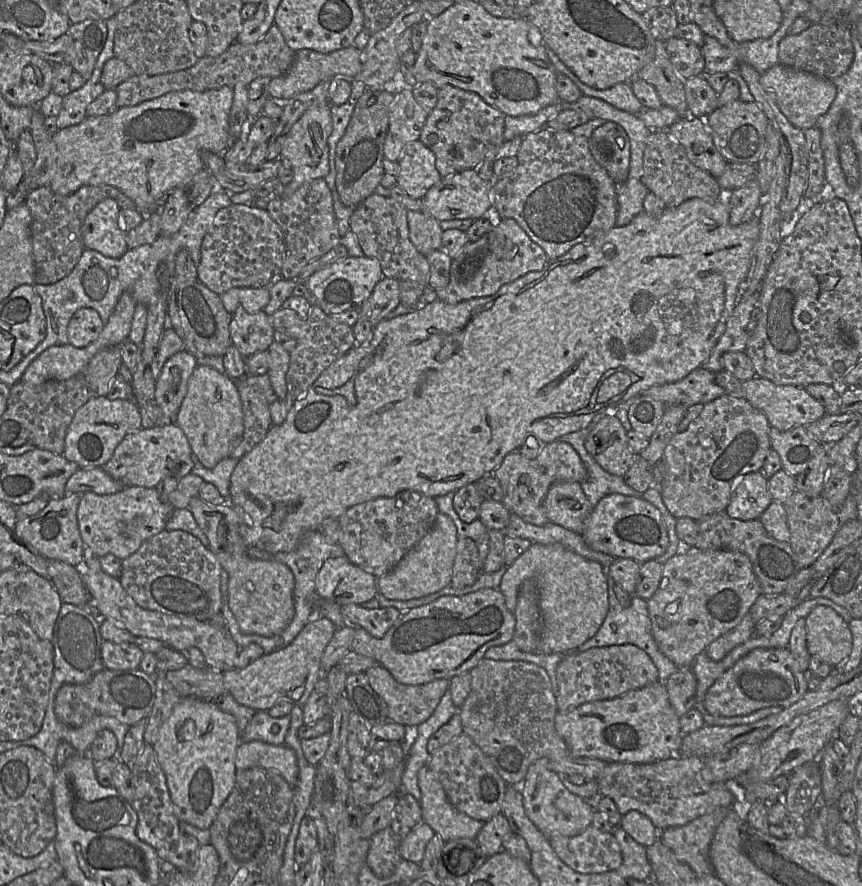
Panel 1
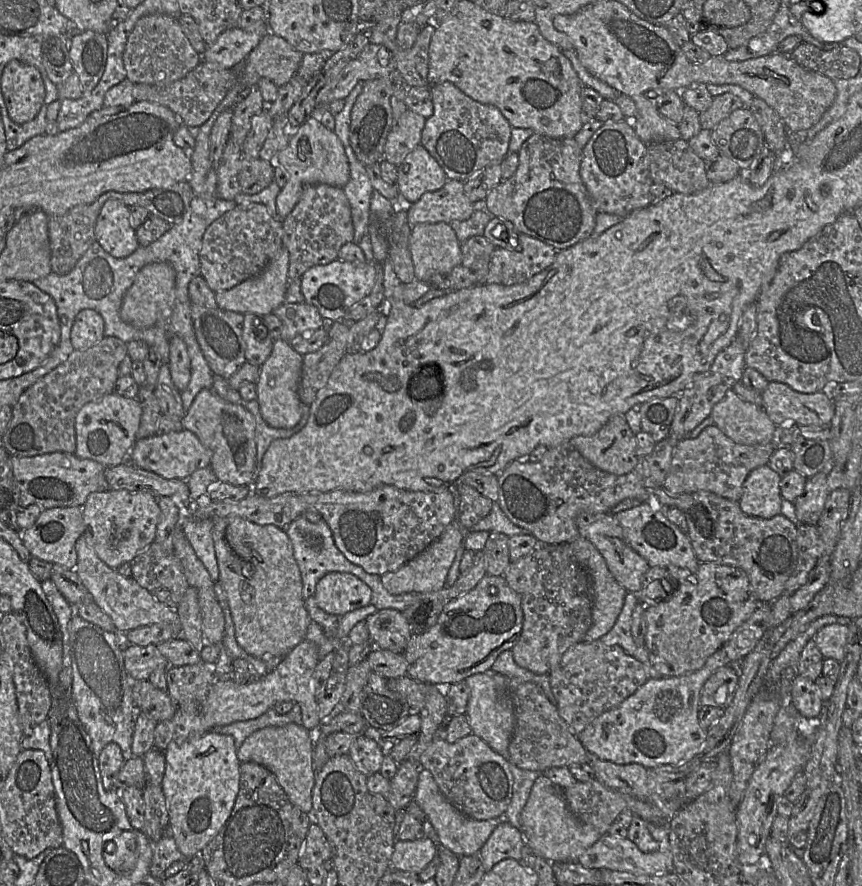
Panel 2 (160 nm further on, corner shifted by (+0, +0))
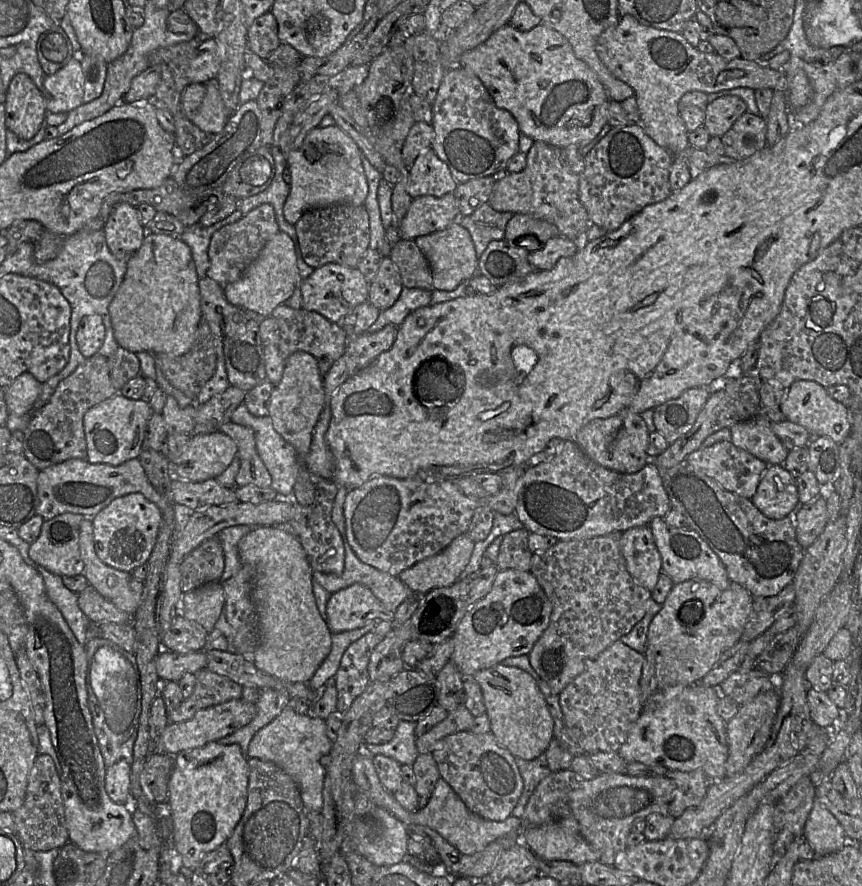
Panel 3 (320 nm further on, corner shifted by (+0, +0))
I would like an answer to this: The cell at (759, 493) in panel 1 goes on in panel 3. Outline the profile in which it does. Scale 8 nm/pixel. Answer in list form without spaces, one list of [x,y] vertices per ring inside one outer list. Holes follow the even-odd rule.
[[[769,465],[751,501],[767,518],[793,516],[800,505],[796,479],[782,465]]]

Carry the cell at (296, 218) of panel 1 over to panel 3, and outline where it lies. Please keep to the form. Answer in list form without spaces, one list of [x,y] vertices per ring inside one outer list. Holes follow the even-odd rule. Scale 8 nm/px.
[[[336,204],[311,208],[294,226],[299,253],[304,262],[314,269],[328,263],[357,267],[370,245],[369,215],[364,206]]]

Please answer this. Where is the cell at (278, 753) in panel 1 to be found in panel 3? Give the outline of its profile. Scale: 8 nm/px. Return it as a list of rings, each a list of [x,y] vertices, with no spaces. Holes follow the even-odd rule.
[[[288,707],[253,736],[248,746],[247,757],[272,762],[283,769],[298,785],[304,806],[311,811],[320,812],[326,776],[321,759],[330,753],[331,746],[325,720],[297,714]]]

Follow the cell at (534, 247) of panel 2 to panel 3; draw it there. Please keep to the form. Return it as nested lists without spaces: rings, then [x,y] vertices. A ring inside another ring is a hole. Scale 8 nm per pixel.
[[[562,236],[549,239],[542,249],[528,254],[527,260],[535,271],[552,269],[562,257],[573,256],[582,241],[569,240]]]

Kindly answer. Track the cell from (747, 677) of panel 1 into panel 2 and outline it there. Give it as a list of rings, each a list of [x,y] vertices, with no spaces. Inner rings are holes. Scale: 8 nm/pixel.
[[[796,674],[792,681],[791,703],[801,717],[815,720],[821,714],[824,701],[813,681],[800,674]]]

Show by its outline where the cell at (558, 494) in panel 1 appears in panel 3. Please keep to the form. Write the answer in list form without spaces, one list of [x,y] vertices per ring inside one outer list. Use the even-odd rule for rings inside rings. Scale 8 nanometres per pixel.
[[[649,526],[622,532],[620,545],[630,575],[637,584],[652,591],[662,573],[662,559]]]

